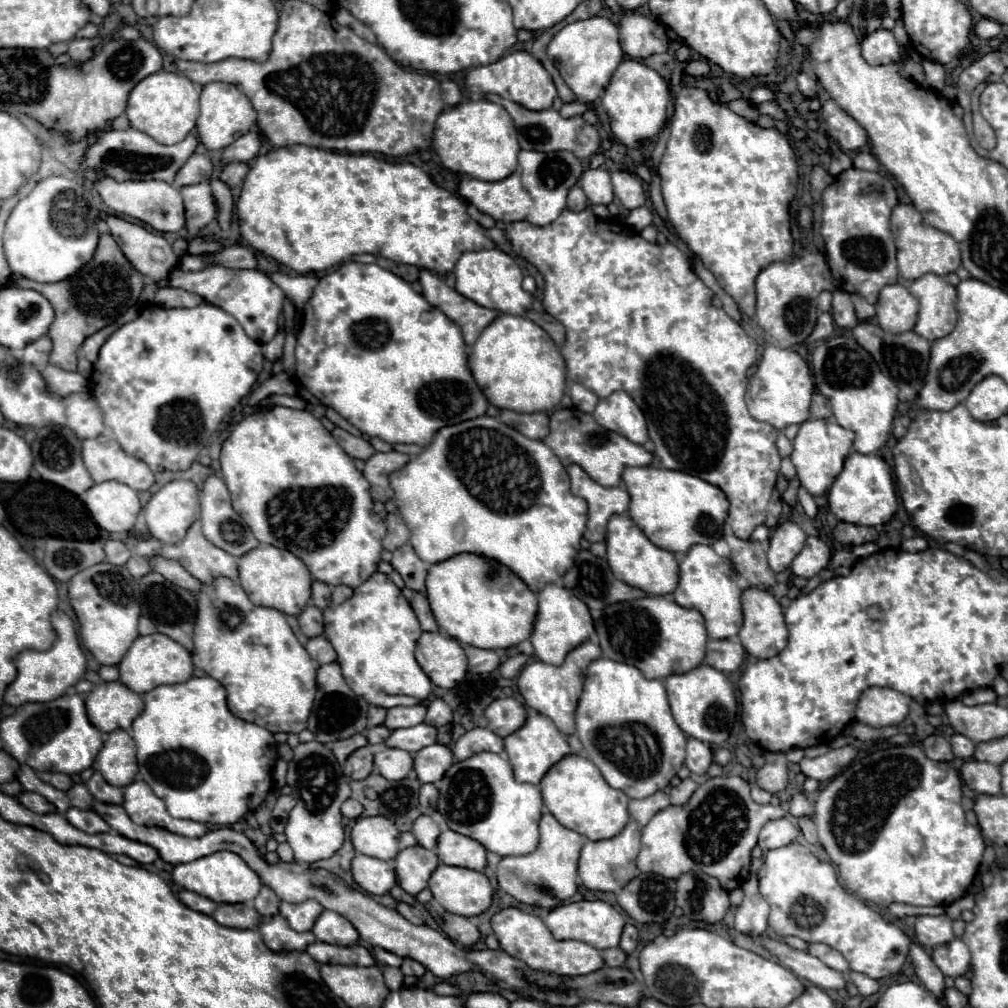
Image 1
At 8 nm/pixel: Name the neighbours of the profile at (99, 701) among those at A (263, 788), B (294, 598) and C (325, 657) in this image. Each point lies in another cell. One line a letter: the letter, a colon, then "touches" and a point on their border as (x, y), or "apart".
A: touches (139, 714)
B: apart
C: apart

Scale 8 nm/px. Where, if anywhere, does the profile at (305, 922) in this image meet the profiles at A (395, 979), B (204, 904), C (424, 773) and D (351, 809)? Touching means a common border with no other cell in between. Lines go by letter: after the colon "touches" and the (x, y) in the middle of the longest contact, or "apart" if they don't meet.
A: apart
B: apart
C: apart
D: apart

